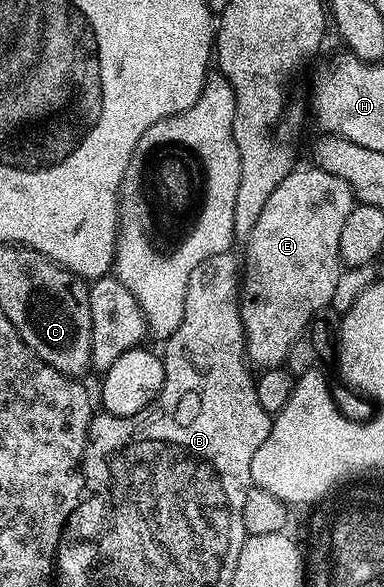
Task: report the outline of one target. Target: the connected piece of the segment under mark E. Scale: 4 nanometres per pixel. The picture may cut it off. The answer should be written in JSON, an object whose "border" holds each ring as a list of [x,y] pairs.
{"border":[[[296,167],[281,179],[277,191],[265,202],[257,227],[245,239],[247,250],[241,253],[239,310],[247,340],[247,359],[259,371],[277,369],[286,362],[295,340],[308,332],[311,317],[317,316],[339,289],[341,231],[349,211],[357,204],[355,193],[345,179],[337,179],[337,175],[329,175],[329,171],[318,167],[310,168]]]}

